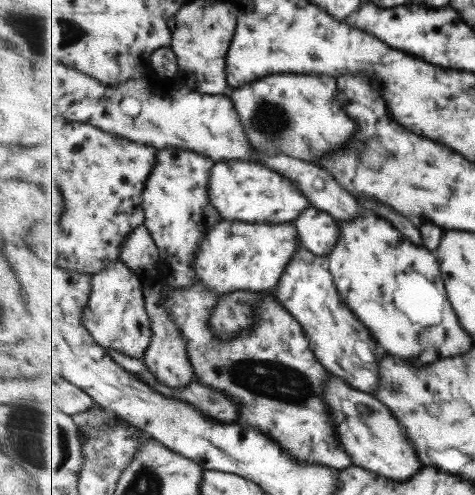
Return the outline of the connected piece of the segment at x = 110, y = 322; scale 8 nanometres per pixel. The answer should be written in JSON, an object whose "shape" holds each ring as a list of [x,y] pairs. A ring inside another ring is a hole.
{"shape":[[[121,260],[109,263],[92,281],[92,297],[82,322],[97,344],[127,356],[143,359],[153,338],[151,318],[145,308],[144,278]]]}

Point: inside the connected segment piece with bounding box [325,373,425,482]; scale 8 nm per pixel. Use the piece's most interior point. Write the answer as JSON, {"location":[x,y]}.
{"location":[368,429]}

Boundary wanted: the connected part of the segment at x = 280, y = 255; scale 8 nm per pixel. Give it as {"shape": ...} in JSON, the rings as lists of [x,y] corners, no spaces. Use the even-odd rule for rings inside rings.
{"shape":[[[241,221],[221,222],[217,228],[211,230],[211,234],[205,236],[201,247],[195,256],[195,271],[203,284],[213,294],[231,294],[235,291],[267,291],[275,288],[280,283],[281,276],[285,269],[297,254],[299,246],[304,246],[299,237],[299,231],[294,222],[285,224],[263,224],[245,223]]]}

